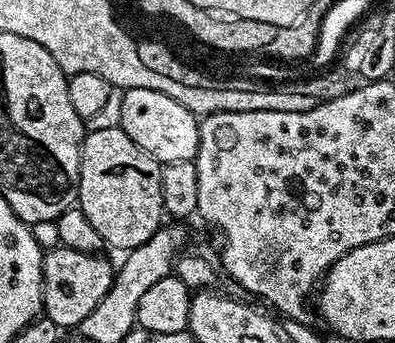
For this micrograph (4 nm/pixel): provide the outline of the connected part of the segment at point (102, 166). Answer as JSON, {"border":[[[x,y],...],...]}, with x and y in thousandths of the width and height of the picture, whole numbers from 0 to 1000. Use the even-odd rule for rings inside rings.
{"border":[[[304,364],[256,367],[248,379],[228,376],[215,399],[205,405],[205,510],[200,513],[200,548],[195,551],[195,586],[200,609],[220,630],[220,641],[230,641],[241,676],[251,676],[258,708],[268,720],[289,717],[304,735],[324,735],[352,723],[352,711],[372,711],[372,700],[382,700],[382,688],[392,688],[392,676],[413,656],[413,627],[418,624],[418,598],[413,595],[413,548],[408,545],[408,487],[410,475],[397,472],[380,449],[362,443],[362,431],[352,431],[352,420],[342,420],[342,408],[332,408],[332,397],[322,397],[322,385],[306,379]]]}

